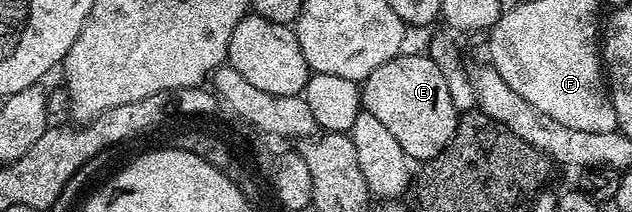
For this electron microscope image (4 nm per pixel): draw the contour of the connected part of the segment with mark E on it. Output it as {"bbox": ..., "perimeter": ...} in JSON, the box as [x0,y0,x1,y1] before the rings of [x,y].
{"bbox":[360,53,459,161],"perimeter":[[[402,53],[391,61],[383,61],[383,65],[360,84],[360,89],[363,110],[394,135],[410,160],[428,161],[439,157],[439,153],[447,149],[451,137],[455,137],[459,112],[451,101],[443,68],[428,54]]]}

